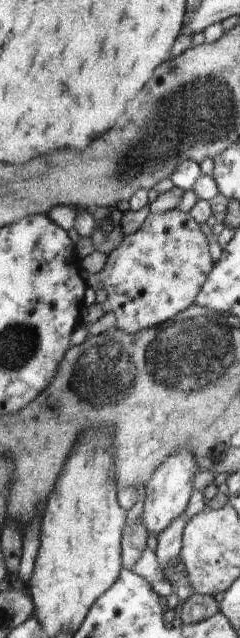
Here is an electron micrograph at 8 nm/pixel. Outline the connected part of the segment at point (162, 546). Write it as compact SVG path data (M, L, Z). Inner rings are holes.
M183 512L176 516L171 524L168 524L167 528L156 536L158 545L155 554L164 570L166 579L173 584L175 584L175 576L172 575L173 567L169 565L169 561L179 558L182 547L182 534L187 521L187 516Z

